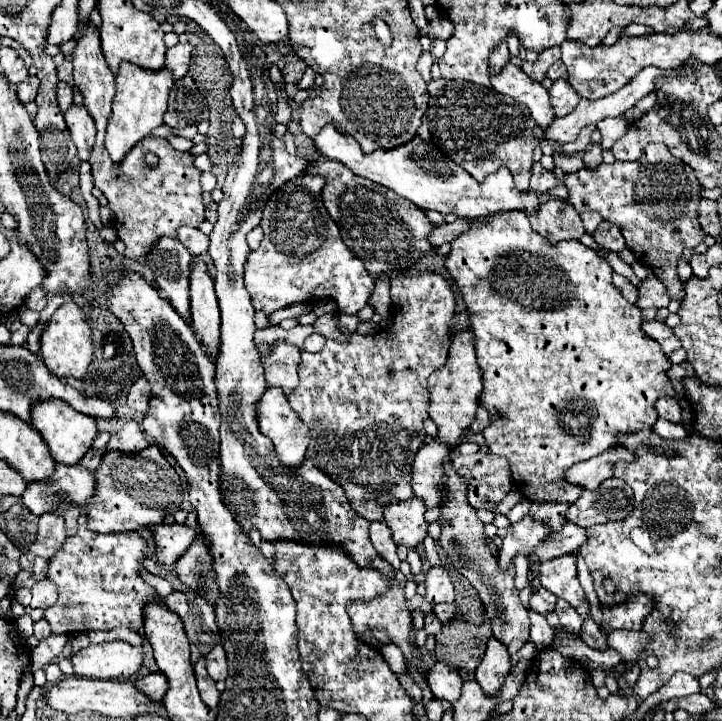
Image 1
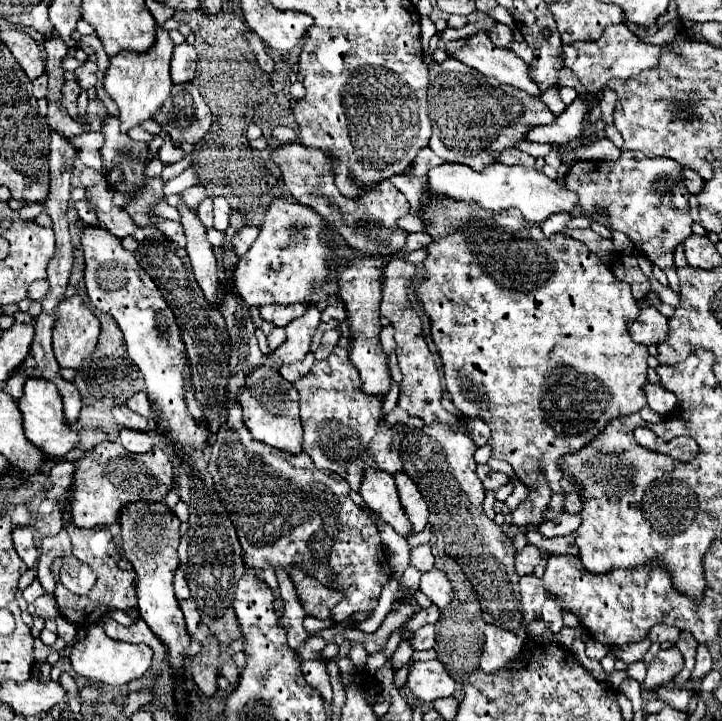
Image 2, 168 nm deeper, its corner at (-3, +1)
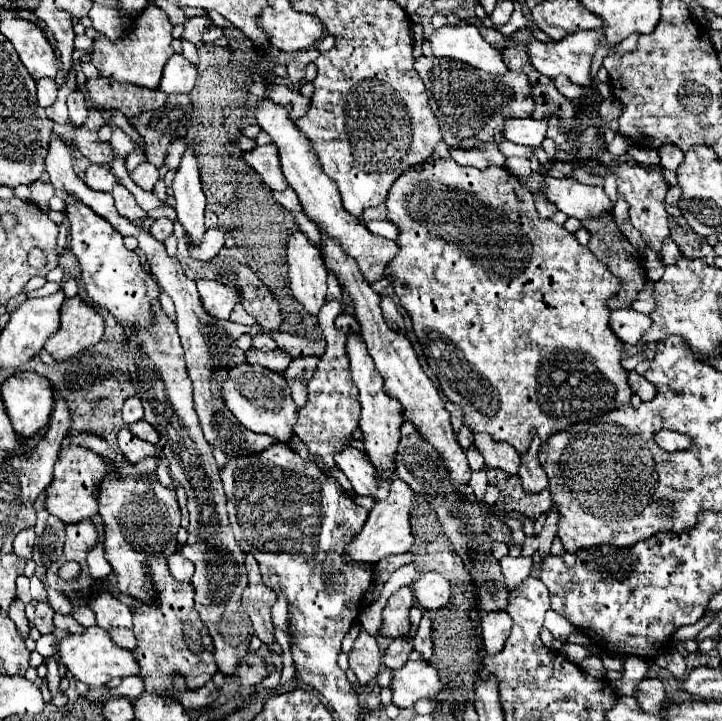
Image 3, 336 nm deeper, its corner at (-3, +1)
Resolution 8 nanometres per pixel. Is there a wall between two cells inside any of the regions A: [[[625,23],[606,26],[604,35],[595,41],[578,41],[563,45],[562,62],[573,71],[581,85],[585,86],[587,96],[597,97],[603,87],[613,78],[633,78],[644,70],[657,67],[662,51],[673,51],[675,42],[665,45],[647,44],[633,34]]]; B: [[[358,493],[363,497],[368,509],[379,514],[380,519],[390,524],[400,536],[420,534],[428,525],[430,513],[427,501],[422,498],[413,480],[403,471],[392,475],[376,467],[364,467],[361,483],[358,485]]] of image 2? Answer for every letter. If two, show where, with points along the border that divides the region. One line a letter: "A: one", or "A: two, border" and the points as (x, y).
A: one
B: two, border (394, 475), (393, 481), (396, 493), (404, 516), (408, 520), (410, 533)

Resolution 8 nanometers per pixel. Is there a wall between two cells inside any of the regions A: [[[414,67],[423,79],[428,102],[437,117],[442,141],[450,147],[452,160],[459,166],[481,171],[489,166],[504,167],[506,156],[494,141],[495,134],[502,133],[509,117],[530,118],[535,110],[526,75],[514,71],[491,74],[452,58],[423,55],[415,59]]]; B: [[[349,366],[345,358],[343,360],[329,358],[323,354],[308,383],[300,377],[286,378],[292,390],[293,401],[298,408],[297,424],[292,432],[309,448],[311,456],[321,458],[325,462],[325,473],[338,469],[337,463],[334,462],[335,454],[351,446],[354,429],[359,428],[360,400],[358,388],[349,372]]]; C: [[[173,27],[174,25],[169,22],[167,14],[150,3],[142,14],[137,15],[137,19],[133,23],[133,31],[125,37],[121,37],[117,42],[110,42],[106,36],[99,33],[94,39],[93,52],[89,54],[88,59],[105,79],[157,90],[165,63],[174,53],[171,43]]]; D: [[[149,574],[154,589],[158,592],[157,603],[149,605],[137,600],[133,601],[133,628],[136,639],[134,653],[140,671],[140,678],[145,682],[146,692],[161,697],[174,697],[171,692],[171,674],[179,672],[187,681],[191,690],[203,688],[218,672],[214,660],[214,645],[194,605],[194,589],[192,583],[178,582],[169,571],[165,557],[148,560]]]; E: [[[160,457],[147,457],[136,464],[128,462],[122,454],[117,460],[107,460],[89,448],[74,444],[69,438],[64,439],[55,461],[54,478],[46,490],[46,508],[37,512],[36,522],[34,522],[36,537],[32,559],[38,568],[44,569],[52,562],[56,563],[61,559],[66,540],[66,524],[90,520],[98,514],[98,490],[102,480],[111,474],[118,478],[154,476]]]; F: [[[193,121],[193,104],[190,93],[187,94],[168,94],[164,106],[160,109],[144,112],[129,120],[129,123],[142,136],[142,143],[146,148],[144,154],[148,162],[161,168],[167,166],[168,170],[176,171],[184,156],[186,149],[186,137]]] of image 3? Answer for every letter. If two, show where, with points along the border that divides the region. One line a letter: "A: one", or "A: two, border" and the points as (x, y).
A: two, border (494, 141), (471, 149), (450, 147)
B: two, border (308, 383), (306, 401), (298, 409)
C: one
D: one
E: two, border (45, 508), (56, 515), (65, 525)
F: two, border (185, 138), (175, 138), (169, 144), (165, 154), (166, 165)

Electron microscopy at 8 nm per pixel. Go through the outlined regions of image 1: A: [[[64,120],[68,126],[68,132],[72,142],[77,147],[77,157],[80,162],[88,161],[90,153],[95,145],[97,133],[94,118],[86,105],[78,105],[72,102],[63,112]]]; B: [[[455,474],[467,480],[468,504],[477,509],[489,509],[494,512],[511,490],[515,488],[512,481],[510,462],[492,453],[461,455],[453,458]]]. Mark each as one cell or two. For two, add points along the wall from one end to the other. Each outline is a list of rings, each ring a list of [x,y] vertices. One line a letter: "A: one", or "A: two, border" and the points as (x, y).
A: one
B: one

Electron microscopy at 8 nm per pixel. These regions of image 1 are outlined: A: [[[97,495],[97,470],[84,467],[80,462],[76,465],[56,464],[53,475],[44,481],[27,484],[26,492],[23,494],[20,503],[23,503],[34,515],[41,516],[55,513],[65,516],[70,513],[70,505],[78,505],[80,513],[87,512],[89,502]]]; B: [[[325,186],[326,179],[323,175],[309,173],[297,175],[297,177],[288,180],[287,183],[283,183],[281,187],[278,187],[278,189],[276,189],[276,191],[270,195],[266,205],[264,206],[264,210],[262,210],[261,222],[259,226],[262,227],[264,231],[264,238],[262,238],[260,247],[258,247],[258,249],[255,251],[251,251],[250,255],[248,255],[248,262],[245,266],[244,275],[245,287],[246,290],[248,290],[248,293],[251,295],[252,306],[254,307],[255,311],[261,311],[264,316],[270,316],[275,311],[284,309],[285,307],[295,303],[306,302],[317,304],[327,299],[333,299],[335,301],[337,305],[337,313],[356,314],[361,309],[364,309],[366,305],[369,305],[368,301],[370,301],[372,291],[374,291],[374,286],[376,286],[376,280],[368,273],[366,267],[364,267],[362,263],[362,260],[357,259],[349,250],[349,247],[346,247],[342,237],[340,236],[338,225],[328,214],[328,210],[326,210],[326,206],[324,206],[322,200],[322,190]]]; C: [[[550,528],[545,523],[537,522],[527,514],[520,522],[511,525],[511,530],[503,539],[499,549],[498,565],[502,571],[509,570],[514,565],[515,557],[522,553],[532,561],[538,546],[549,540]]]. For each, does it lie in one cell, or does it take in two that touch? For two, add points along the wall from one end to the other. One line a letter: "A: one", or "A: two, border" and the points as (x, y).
A: one
B: one
C: one

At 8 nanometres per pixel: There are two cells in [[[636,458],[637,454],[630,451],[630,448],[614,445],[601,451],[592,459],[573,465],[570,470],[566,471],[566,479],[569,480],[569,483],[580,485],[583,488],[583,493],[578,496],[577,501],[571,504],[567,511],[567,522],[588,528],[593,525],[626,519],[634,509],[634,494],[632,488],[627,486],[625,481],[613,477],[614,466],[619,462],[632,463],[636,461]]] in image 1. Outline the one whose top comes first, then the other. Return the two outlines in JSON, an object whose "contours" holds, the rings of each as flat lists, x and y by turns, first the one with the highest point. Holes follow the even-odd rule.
{"contours":[[[614,445,592,459,573,465,566,471,566,479,569,483,582,486,583,490,596,490,605,479,614,475,614,466,617,463,632,463,636,458,637,454,630,451,630,448]],[[616,477,605,479,596,490,583,490,577,501,571,504,567,511,567,522,588,528,593,525,601,525,610,521,620,521,626,519,634,509,634,494,632,488,625,484,625,481]]]}

